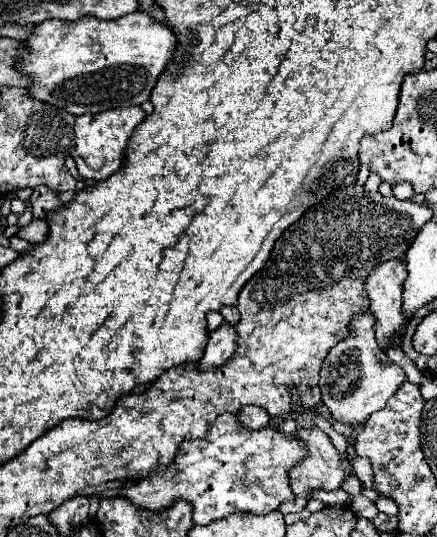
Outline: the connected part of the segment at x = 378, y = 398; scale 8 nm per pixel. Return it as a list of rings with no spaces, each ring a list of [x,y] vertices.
[[[370,308],[366,312],[354,314],[348,324],[348,338],[338,342],[326,356],[324,366],[320,370],[320,390],[322,402],[330,410],[332,418],[348,424],[348,422],[366,422],[368,416],[380,408],[384,408],[386,400],[396,394],[398,386],[406,382],[406,372],[384,358],[380,346],[376,346],[374,331],[375,319]]]

